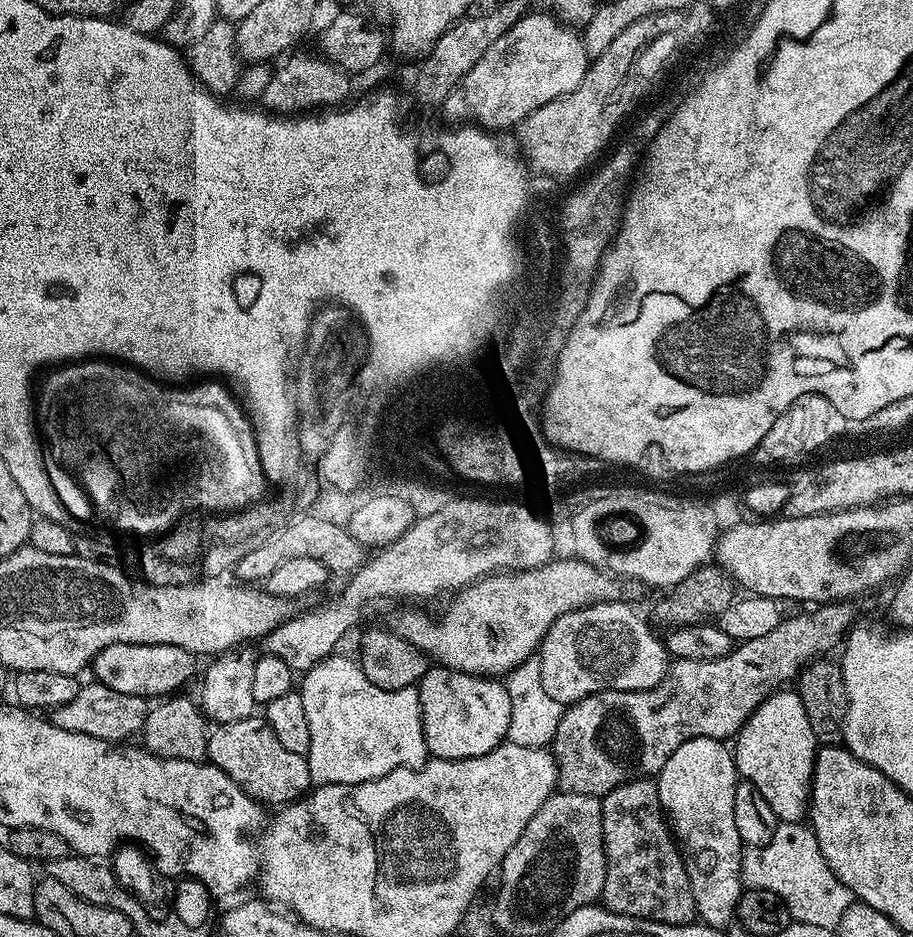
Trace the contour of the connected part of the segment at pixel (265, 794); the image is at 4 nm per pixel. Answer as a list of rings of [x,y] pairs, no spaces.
[[[253,714],[229,724],[216,724],[208,734],[207,763],[218,766],[222,774],[234,778],[238,786],[250,798],[254,798],[261,805],[276,804],[283,806],[300,799],[313,787],[308,757],[293,754],[278,742],[274,730],[264,721],[263,715]]]

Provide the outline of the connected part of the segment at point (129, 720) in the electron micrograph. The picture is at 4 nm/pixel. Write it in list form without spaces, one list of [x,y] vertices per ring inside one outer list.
[[[99,682],[85,683],[74,698],[74,702],[66,702],[66,706],[51,709],[50,719],[54,726],[74,734],[90,734],[90,738],[110,740],[113,742],[131,741],[131,736],[143,733],[144,723],[150,711],[150,704],[143,696],[134,694],[118,694]]]

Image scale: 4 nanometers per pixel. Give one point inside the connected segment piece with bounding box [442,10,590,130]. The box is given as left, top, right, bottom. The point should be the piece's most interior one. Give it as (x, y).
(540, 58)

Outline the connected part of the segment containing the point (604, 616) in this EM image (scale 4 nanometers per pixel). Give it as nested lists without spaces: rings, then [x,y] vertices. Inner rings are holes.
[[[617,598],[615,600],[603,600],[601,604],[588,604],[585,608],[579,608],[573,612],[567,612],[557,618],[550,626],[550,630],[544,635],[544,641],[538,649],[538,659],[540,661],[540,673],[542,674],[542,686],[546,690],[546,694],[550,694],[550,698],[554,698],[559,704],[571,706],[577,700],[586,698],[595,692],[605,692],[607,688],[610,690],[650,690],[657,688],[663,682],[665,676],[668,675],[670,667],[670,655],[665,648],[665,641],[659,636],[656,637],[653,625],[647,619],[644,620],[631,608],[628,604],[623,604],[623,599]]]

